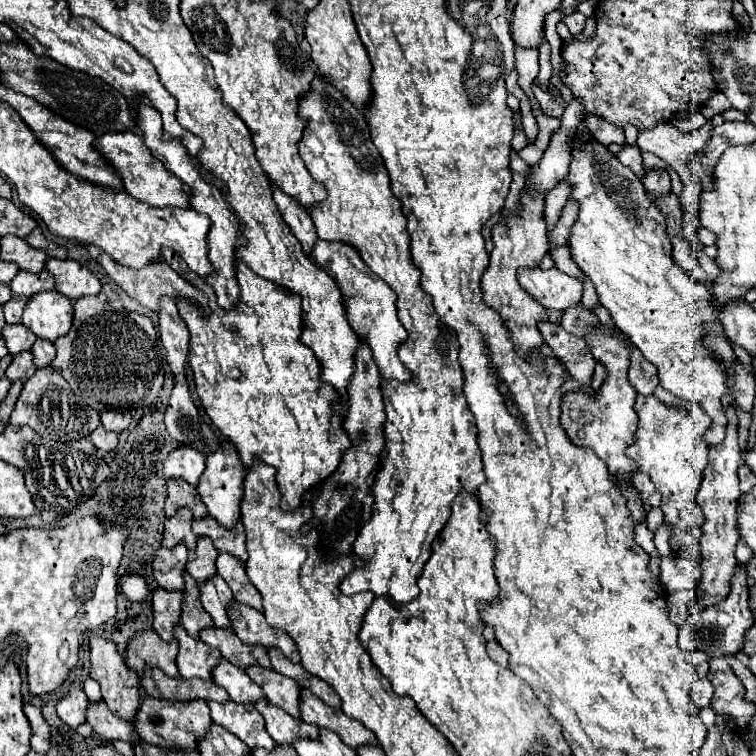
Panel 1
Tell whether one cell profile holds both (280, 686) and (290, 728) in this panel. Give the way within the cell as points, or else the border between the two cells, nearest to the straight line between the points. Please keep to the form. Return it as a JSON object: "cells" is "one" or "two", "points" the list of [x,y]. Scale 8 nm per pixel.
{"cells":"two","points":[[265,698],[268,699],[268,701],[270,701],[272,705],[275,705],[276,707],[283,709],[288,715],[294,717],[294,719],[301,719]]}

